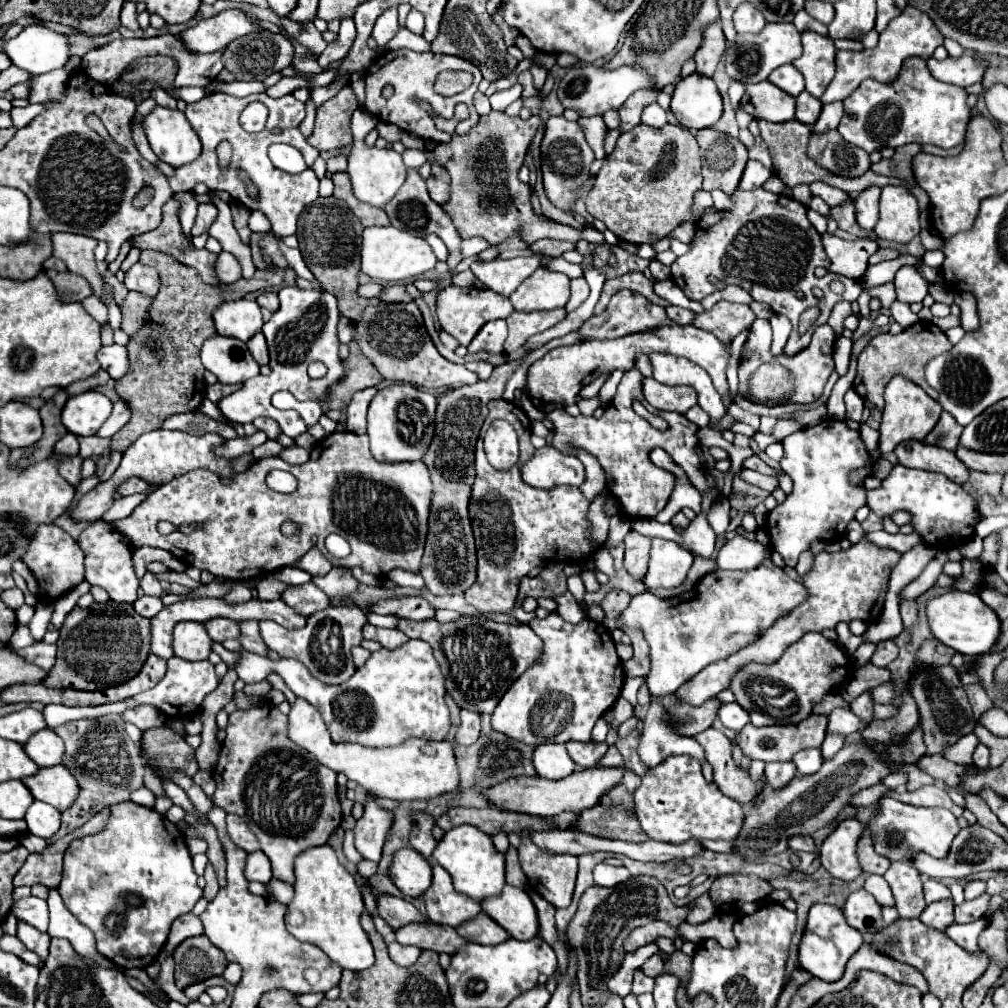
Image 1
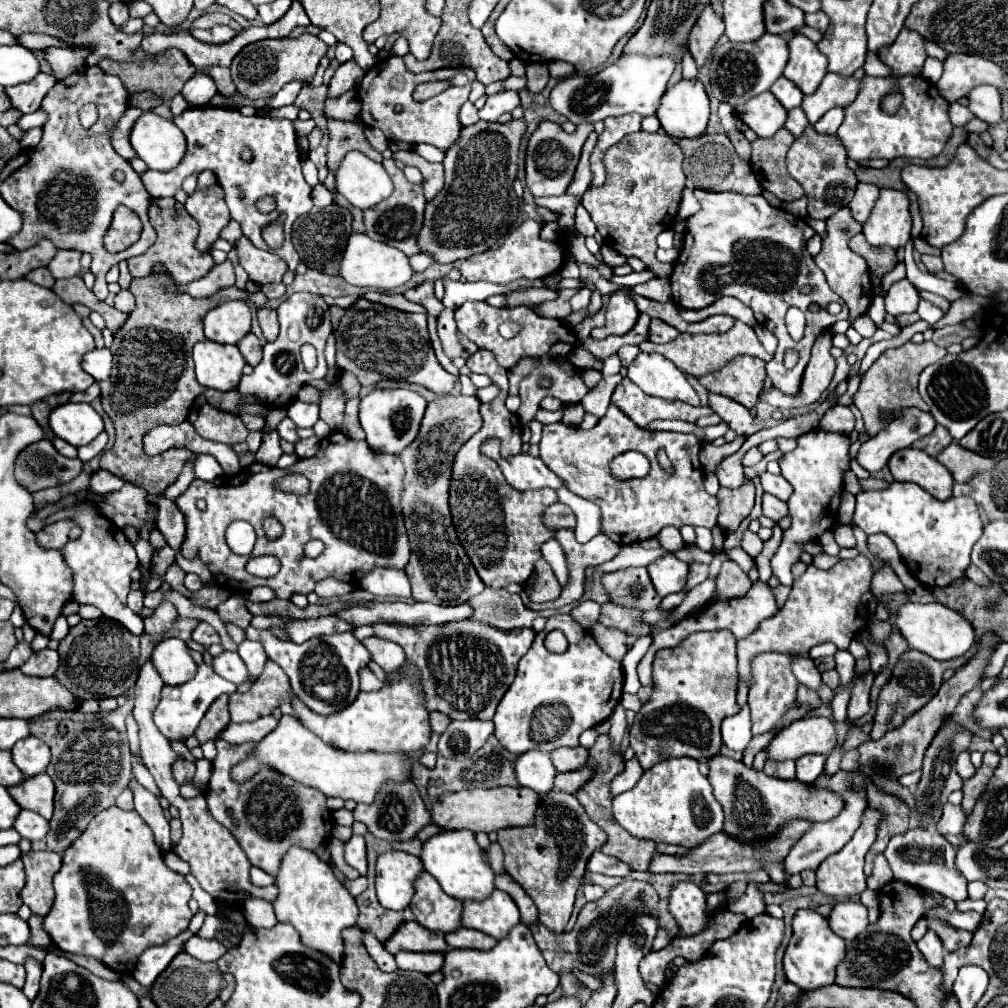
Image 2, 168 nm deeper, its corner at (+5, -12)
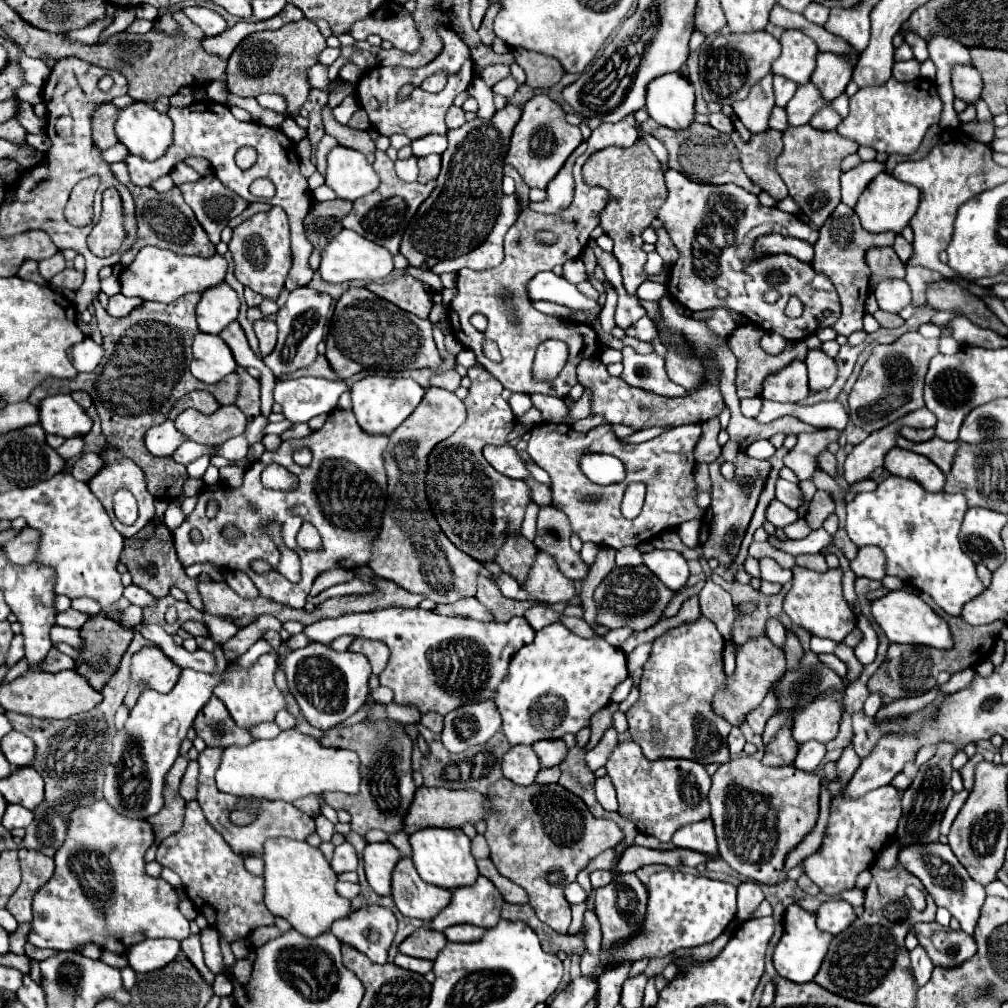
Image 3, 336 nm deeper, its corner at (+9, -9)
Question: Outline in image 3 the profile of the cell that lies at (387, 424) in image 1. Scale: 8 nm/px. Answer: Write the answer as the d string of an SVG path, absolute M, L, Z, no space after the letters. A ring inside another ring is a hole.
M367 376L351 386L353 412L359 426L369 434L391 434L413 408L423 400L425 388L421 388L413 378L385 378L385 376Z

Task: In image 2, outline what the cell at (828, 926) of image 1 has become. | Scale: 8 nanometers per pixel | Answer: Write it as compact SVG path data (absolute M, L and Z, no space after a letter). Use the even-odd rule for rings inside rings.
M797 911L793 917L793 937L783 957L785 977L801 991L829 987L833 985L833 975L837 975L835 969L841 959L845 959L845 941L831 931L827 919L817 911Z

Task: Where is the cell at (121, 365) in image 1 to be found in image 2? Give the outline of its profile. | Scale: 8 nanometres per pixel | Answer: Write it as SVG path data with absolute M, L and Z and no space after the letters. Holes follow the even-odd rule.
M95 349L89 355L83 357L83 369L93 375L97 381L109 379L109 373L113 369L113 355L109 349Z

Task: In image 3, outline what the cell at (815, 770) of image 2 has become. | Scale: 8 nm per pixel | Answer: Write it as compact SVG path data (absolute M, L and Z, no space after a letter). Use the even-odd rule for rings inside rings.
M809 740L807 744L799 746L799 754L795 758L795 768L803 770L803 772L815 772L821 764L825 756L825 744L817 742L817 740Z

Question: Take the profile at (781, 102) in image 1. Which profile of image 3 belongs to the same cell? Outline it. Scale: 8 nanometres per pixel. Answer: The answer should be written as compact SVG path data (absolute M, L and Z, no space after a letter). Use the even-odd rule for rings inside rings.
M773 74L765 76L765 80L757 82L749 96L737 104L731 104L735 116L747 126L749 132L757 134L757 132L765 132L771 108L775 106L775 96L773 96L773 88L771 88L771 80Z

